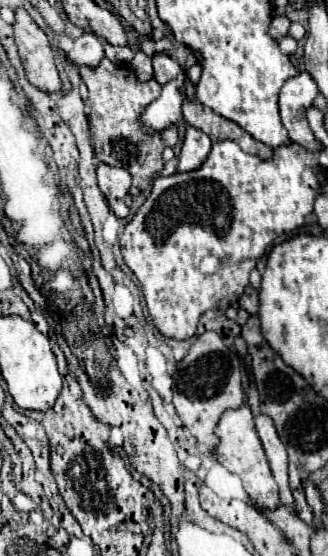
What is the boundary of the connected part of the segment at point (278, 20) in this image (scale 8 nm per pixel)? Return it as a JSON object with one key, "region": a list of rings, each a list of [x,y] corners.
{"region":[[[274,16],[272,20],[272,26],[270,26],[270,36],[280,40],[288,34],[288,26],[290,26],[290,20],[286,16]]]}

